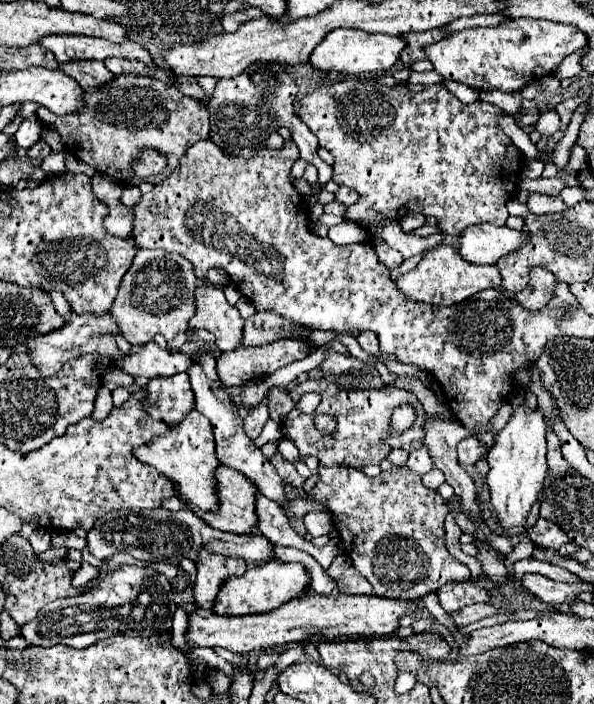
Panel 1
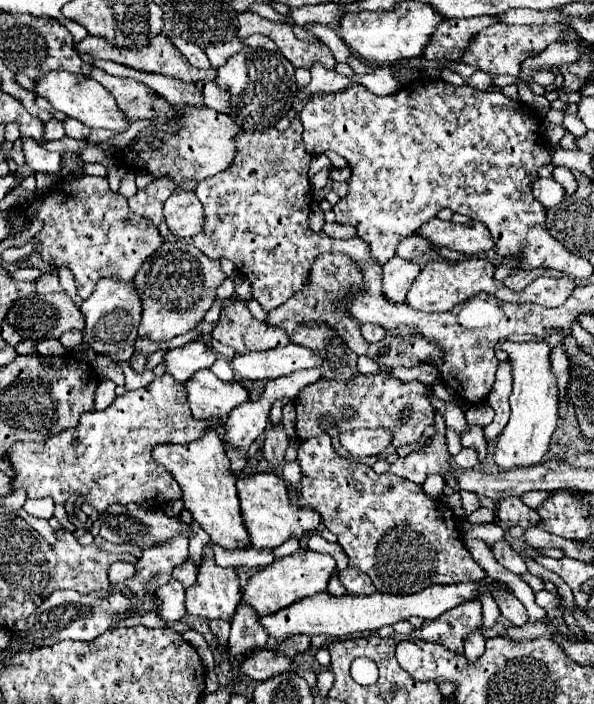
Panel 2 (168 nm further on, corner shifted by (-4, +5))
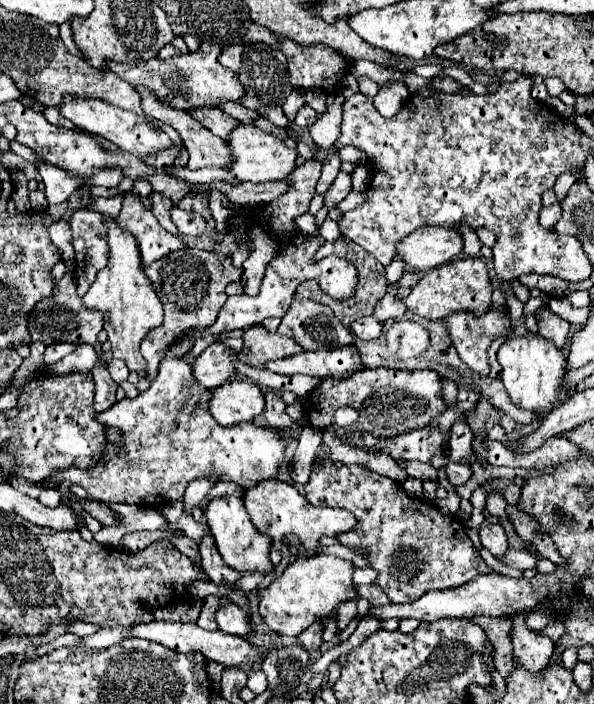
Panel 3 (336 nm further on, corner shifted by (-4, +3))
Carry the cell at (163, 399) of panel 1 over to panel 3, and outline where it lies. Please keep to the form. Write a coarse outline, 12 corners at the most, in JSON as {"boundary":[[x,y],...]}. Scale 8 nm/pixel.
{"boundary":[[234,378],[212,392],[222,426],[252,422],[264,410],[260,388]]}

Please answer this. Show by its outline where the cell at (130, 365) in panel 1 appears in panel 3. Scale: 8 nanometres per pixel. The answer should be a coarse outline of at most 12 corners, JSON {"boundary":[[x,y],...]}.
{"boundary":[[222,342],[208,346],[194,366],[204,388],[236,374],[238,354]]}

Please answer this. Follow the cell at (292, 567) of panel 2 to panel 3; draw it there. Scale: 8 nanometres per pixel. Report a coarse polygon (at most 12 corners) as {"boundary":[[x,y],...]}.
{"boundary":[[350,560],[292,562],[258,592],[270,630],[298,636],[356,600]]}

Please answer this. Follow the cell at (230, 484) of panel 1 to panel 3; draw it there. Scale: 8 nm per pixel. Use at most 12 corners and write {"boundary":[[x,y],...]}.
{"boundary":[[294,484],[246,490],[270,560],[316,556],[322,536],[356,528],[348,510],[312,506]]}

